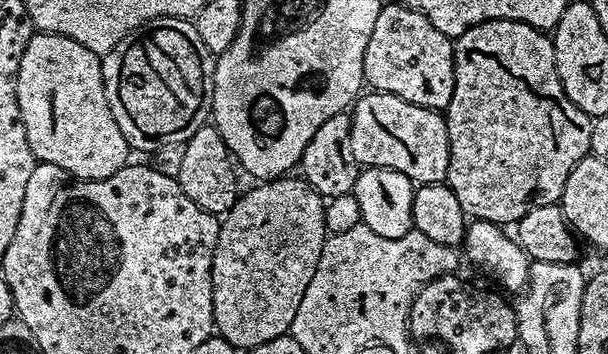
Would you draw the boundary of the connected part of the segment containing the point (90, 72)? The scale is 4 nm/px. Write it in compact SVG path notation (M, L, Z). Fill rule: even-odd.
M37 32L30 38L26 44L24 55L21 56L20 67L17 75L17 99L20 103L20 115L24 123L24 131L28 135L28 143L32 147L35 158L43 165L55 165L60 167L65 173L69 173L72 177L77 177L84 181L99 181L100 179L108 179L112 175L116 175L116 171L120 171L131 160L132 150L129 143L124 139L124 131L120 131L120 127L116 127L116 119L112 119L112 111L108 107L107 93L103 87L103 73L101 56L92 52L88 47L78 43L74 39L68 39L67 36L60 36L58 33Z

